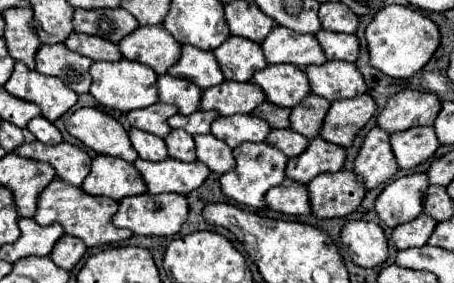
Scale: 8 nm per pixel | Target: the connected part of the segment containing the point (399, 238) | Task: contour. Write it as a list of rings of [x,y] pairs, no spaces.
[[[419,215],[417,219],[397,225],[393,229],[393,241],[397,249],[409,249],[409,247],[423,247],[427,239],[431,237],[437,221],[429,215]]]

